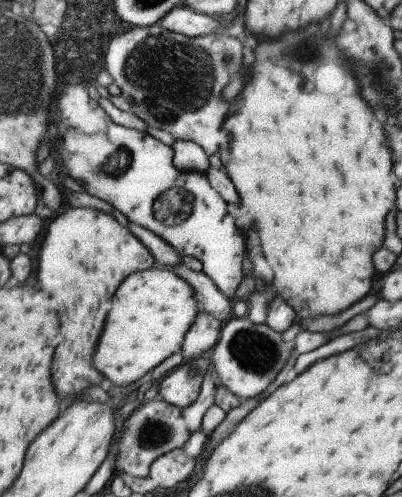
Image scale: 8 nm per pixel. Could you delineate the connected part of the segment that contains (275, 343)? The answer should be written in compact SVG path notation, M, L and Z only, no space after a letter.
M245 315L230 319L221 329L211 359L220 383L240 400L245 401L260 396L294 357L292 344L285 342L282 333L272 330L266 322L254 324Z

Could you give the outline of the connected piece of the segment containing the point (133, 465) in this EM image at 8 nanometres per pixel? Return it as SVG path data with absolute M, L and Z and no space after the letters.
M142 400L140 406L124 421L124 432L120 434L120 442L116 448L117 470L121 475L132 475L146 478L149 476L150 465L159 456L172 452L174 448L183 447L190 436L188 424L182 418L181 408L166 400Z

